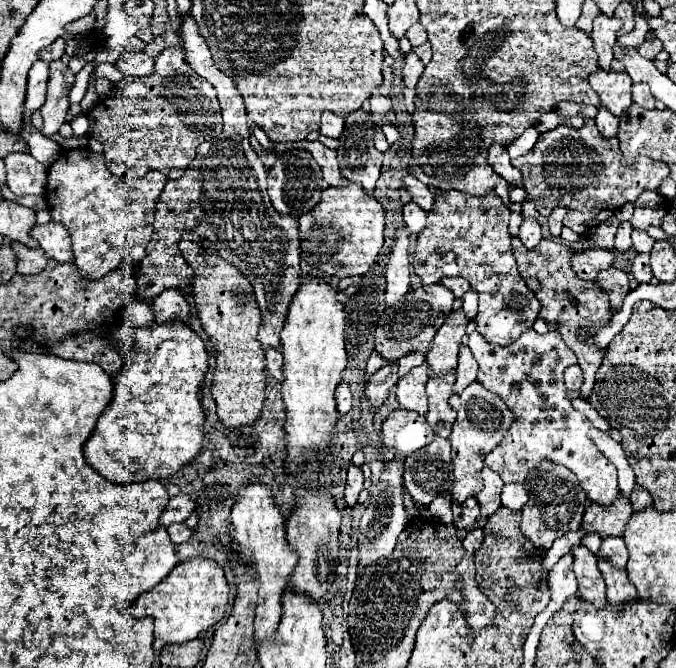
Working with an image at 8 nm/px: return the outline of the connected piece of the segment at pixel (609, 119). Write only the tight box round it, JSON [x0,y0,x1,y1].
[594,106,620,138]

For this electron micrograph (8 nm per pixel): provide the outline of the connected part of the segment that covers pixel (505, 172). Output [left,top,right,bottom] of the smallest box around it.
[488,144,522,182]

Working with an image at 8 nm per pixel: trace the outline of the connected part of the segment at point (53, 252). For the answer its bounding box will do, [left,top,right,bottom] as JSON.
[30,222,74,262]

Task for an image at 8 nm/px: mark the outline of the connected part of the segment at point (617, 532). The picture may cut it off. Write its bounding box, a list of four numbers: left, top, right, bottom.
[582,494,632,536]

